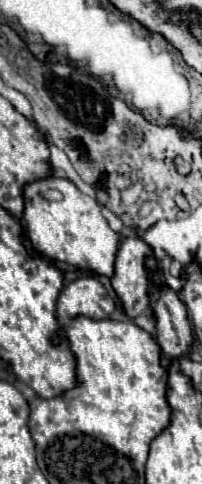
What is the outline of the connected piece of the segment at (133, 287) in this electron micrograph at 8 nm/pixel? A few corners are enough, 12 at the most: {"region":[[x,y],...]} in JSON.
{"region":[[126,238],[110,280],[132,320],[146,312],[152,280],[150,246]]}

